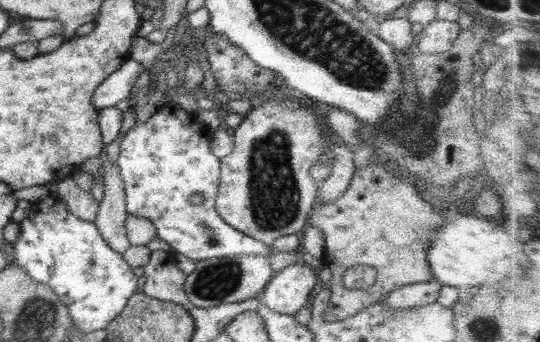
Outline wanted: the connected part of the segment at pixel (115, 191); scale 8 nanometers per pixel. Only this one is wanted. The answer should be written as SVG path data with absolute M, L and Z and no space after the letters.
M106 152L99 157L103 161L101 172L105 187L94 225L111 250L122 255L131 246L124 227L129 214L126 210L125 184L117 161L108 159Z

